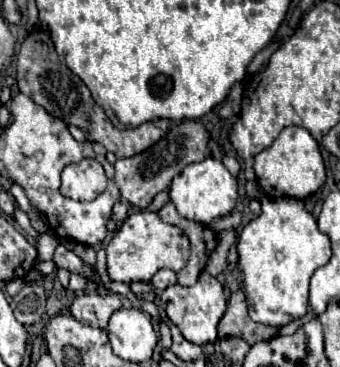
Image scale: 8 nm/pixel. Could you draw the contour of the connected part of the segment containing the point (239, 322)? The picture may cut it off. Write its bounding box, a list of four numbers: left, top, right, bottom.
[218,289,280,345]

